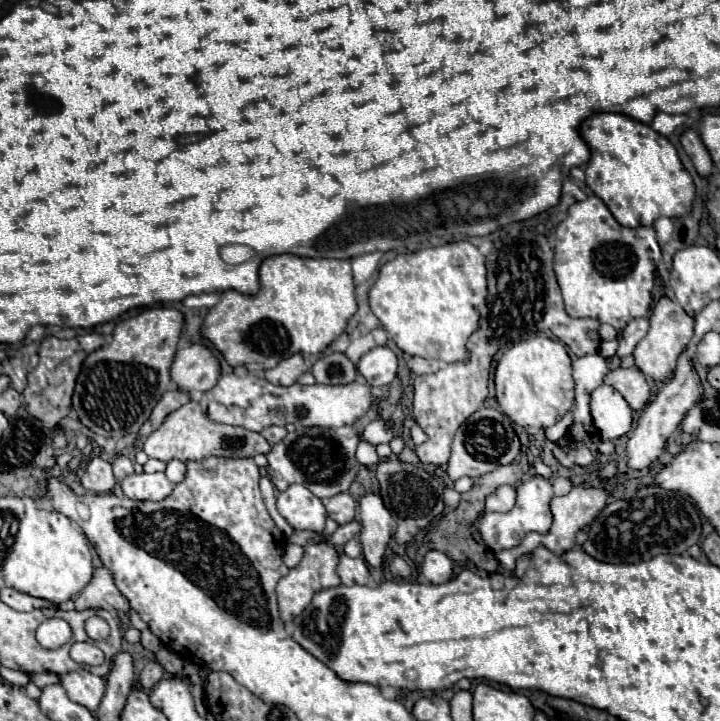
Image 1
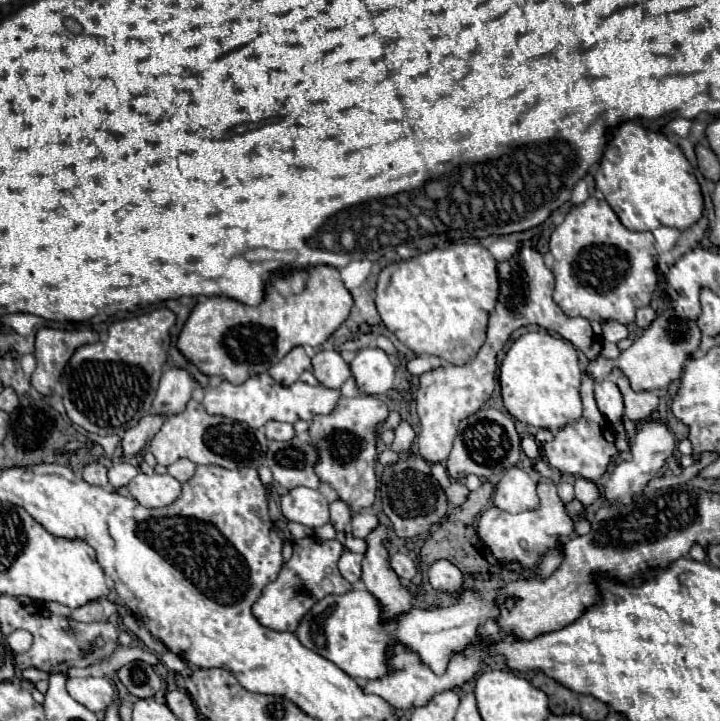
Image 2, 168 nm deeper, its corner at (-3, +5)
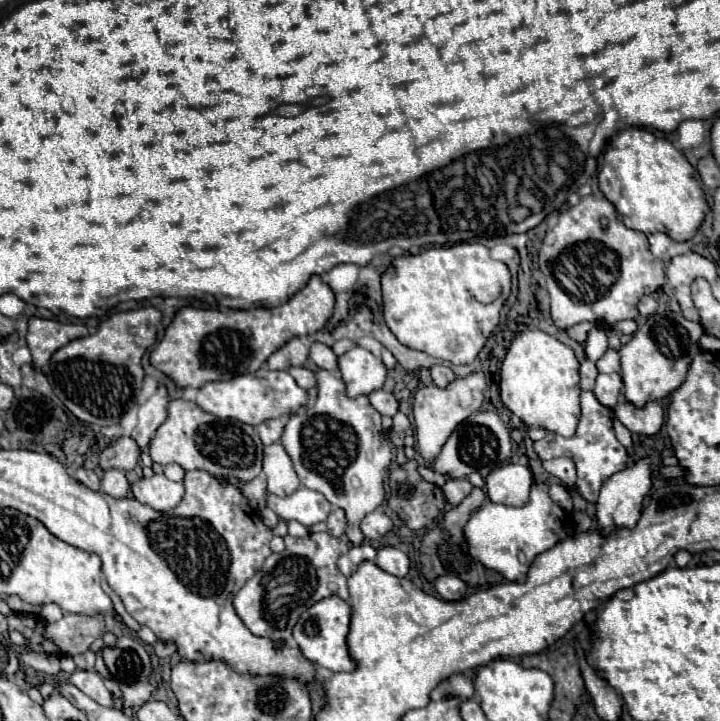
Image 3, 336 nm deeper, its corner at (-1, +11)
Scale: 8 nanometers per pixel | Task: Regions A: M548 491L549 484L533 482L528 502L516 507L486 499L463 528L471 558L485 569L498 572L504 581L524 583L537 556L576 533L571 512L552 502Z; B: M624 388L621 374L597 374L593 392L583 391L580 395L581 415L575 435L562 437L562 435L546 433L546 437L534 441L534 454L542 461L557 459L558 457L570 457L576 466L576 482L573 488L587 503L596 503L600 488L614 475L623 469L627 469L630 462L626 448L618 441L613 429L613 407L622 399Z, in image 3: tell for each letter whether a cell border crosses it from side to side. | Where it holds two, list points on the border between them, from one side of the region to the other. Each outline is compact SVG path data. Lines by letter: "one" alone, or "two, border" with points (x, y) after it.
A: one
B: two, border (593, 391), (593, 394), (605, 406), (612, 409)

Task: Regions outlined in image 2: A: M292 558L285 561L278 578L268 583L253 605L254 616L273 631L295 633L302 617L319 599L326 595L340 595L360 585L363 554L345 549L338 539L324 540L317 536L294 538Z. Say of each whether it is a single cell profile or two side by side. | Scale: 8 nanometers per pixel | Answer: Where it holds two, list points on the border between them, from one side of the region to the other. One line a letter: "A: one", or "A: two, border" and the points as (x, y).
A: two, border (345, 549), (337, 560), (337, 569), (353, 587)

